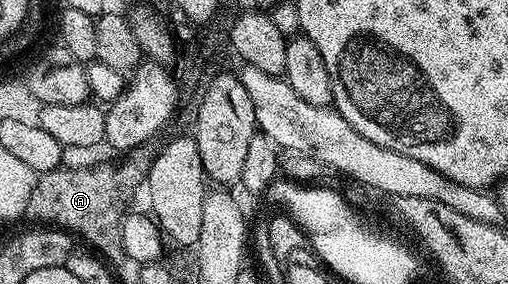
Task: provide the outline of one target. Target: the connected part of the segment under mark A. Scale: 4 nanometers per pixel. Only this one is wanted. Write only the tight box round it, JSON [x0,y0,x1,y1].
[27,145,156,262]

